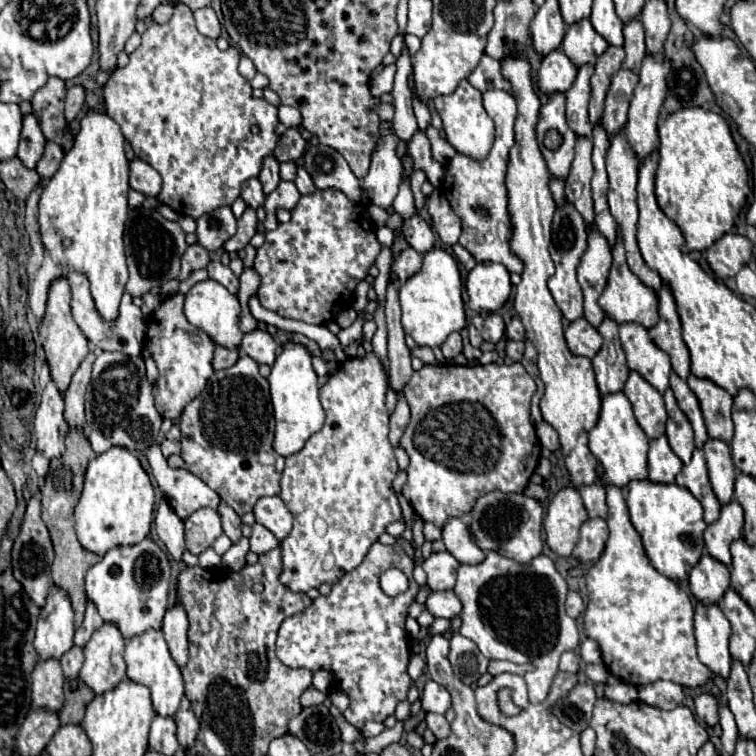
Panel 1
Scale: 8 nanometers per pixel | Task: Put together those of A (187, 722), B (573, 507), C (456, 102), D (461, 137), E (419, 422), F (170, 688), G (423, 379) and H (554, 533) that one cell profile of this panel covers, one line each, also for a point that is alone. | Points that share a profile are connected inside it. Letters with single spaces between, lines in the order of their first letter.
A
B H
C D
E G
F

